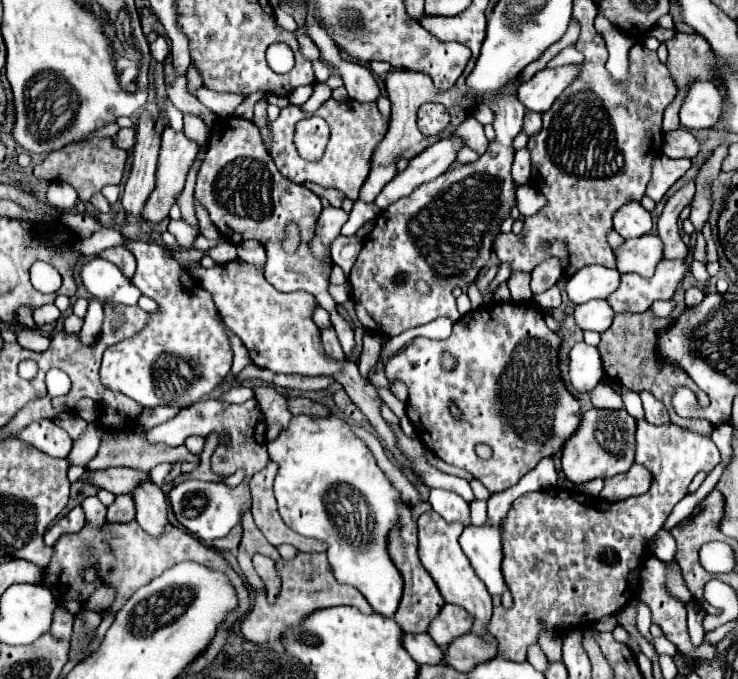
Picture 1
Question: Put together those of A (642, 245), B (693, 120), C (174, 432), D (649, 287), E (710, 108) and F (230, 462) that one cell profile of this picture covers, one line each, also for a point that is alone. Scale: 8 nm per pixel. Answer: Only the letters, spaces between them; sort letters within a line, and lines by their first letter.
A
B E
C F
D

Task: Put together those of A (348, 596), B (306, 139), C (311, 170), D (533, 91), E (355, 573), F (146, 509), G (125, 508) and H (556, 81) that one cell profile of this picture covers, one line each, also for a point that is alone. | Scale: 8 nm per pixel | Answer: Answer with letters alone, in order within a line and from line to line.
A
B
C
D H
E
F
G

